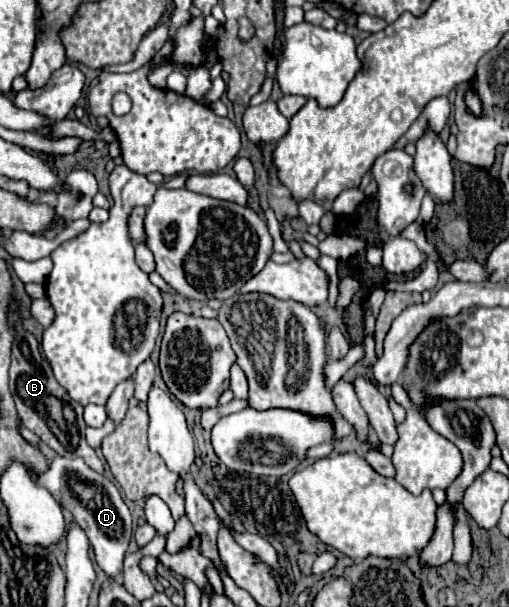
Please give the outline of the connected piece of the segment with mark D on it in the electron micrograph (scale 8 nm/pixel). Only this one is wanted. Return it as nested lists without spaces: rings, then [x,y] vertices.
[[[57,456],[45,474],[35,476],[29,472],[29,476],[39,486],[47,488],[51,496],[73,514],[73,520],[85,530],[95,550],[95,560],[99,568],[107,576],[113,576],[113,578],[123,576],[123,556],[131,540],[131,514],[119,490],[103,474],[91,470],[81,458],[67,460],[63,456]]]

